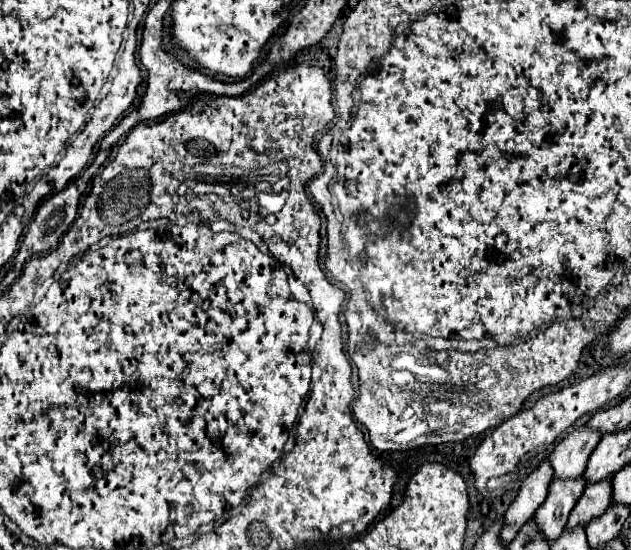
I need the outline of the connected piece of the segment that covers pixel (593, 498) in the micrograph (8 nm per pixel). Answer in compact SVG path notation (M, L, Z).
M599 481L595 485L587 485L581 499L573 507L569 521L567 521L567 531L573 531L575 527L585 527L589 521L601 517L605 509L611 505L611 481Z

